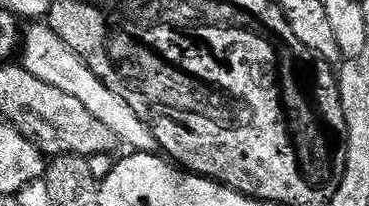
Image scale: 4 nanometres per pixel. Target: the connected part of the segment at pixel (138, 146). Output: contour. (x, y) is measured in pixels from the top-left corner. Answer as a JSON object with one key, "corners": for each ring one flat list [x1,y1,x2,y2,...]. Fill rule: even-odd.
{"corners":[[43,22,32,23,28,28,31,29,28,32,26,29,21,44,21,66,25,71,41,78,41,82,49,82,49,86,57,86,57,90,65,90,65,94,77,98,77,102,81,102,81,106,85,106,85,110,89,110,89,114,97,118,97,122,103,122,105,126,109,126,109,130,113,130,113,134,117,134,120,145,127,147,128,144,128,149,136,152,156,151,155,134,146,122,120,96,113,94,113,90,109,90,109,86,105,86,105,82,97,78,97,74,93,74,91,67,68,44,61,42,52,28]]}

